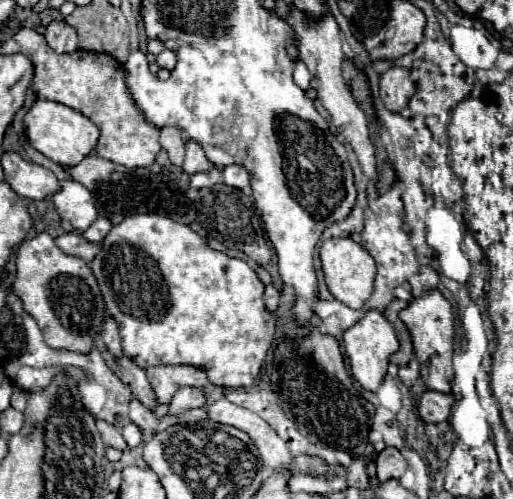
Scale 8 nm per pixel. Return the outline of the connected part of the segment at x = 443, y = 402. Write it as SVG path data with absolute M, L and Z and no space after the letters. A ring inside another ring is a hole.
M424 391L418 403L418 415L426 423L448 421L452 405L454 405L454 395L446 395L438 391Z

